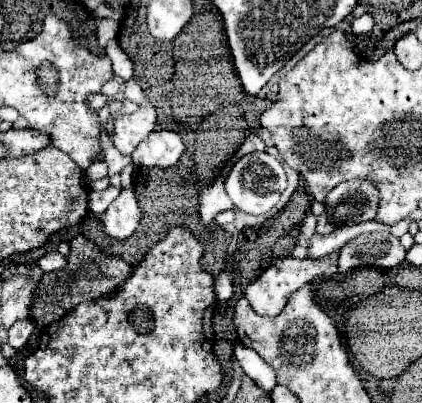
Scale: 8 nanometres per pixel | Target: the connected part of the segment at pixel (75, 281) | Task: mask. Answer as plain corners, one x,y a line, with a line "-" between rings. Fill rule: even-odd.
86,229
78,235
74,235
68,245
70,245
70,253
66,257
68,263
58,271
44,273
42,279
38,281
36,291
34,291
32,305
28,309
30,311
28,317
36,323
38,329
52,325
66,311
70,311
70,307
74,307
82,301
90,301
90,299
96,299
96,297
102,297
106,293
116,291
130,277
130,271
134,271
134,267
124,263
118,255
102,253
98,249
98,245
94,243
94,239
88,239

